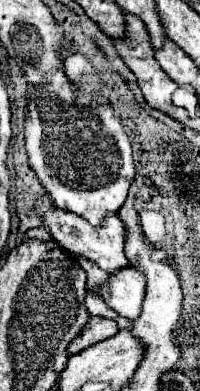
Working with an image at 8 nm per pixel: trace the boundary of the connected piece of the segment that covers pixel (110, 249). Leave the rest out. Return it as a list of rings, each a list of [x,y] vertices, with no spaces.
[[[42,196],[38,200],[38,204],[34,206],[34,210],[42,218],[42,222],[48,228],[48,232],[52,234],[52,238],[64,250],[88,258],[90,262],[98,264],[106,272],[114,272],[114,270],[120,270],[122,266],[128,266],[128,258],[124,256],[124,234],[126,234],[126,230],[124,230],[122,220],[116,214],[110,214],[106,220],[102,220],[102,226],[92,226],[84,218],[80,218],[78,214],[60,210],[50,196]]]

